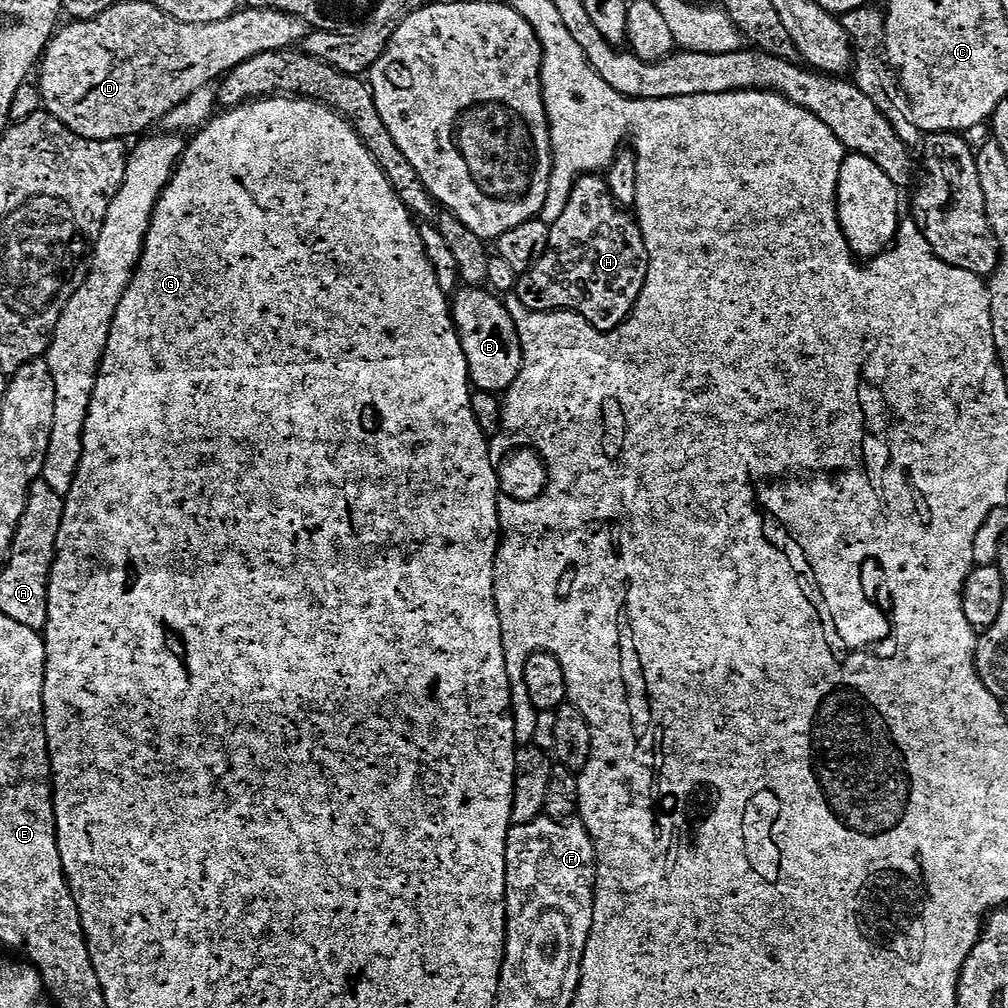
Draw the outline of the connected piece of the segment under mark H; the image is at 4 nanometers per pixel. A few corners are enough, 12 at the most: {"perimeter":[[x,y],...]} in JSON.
{"perimeter":[[576,181],[546,254],[516,282],[532,312],[628,319],[648,277],[637,217]]}

